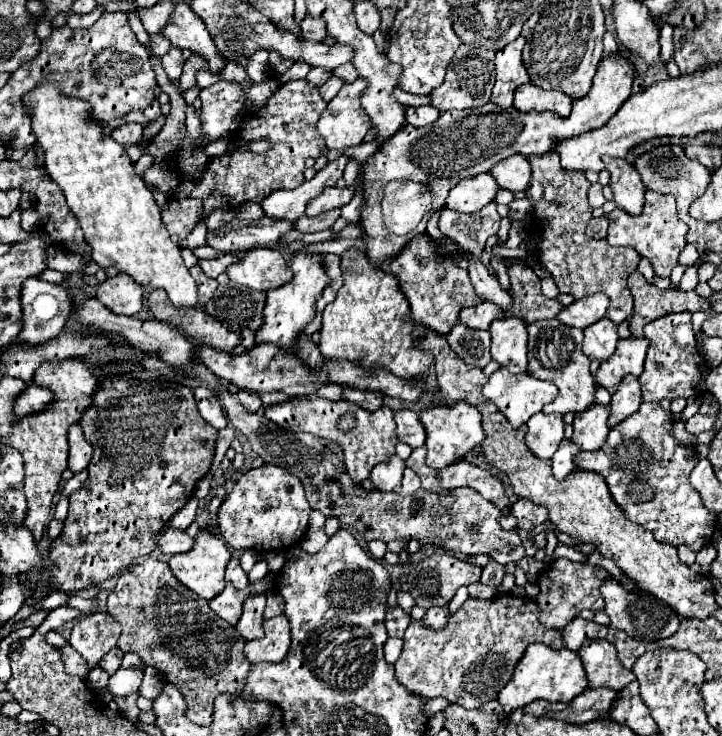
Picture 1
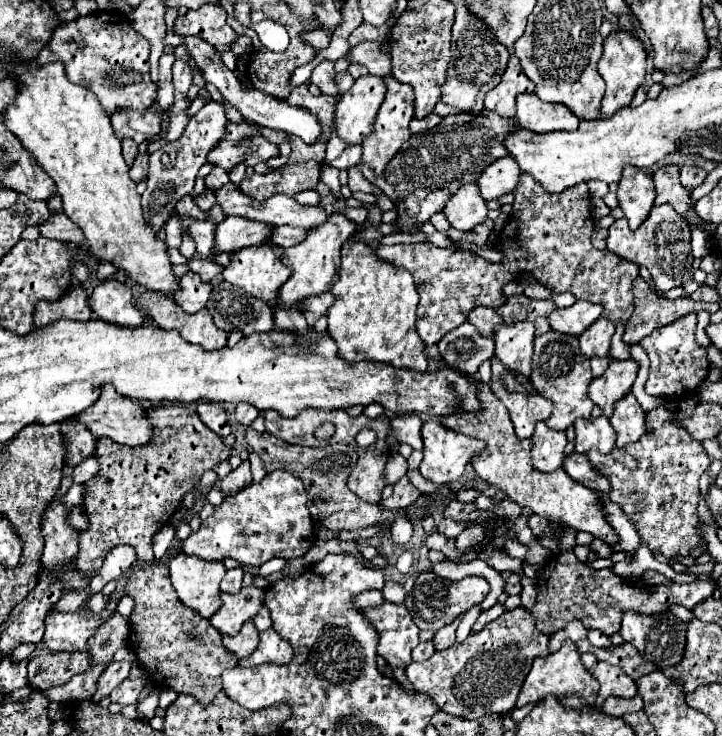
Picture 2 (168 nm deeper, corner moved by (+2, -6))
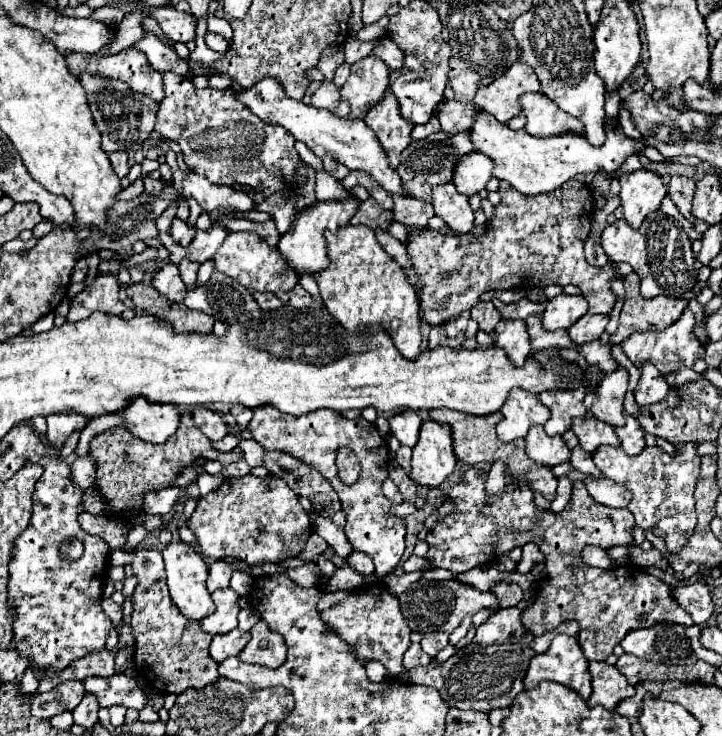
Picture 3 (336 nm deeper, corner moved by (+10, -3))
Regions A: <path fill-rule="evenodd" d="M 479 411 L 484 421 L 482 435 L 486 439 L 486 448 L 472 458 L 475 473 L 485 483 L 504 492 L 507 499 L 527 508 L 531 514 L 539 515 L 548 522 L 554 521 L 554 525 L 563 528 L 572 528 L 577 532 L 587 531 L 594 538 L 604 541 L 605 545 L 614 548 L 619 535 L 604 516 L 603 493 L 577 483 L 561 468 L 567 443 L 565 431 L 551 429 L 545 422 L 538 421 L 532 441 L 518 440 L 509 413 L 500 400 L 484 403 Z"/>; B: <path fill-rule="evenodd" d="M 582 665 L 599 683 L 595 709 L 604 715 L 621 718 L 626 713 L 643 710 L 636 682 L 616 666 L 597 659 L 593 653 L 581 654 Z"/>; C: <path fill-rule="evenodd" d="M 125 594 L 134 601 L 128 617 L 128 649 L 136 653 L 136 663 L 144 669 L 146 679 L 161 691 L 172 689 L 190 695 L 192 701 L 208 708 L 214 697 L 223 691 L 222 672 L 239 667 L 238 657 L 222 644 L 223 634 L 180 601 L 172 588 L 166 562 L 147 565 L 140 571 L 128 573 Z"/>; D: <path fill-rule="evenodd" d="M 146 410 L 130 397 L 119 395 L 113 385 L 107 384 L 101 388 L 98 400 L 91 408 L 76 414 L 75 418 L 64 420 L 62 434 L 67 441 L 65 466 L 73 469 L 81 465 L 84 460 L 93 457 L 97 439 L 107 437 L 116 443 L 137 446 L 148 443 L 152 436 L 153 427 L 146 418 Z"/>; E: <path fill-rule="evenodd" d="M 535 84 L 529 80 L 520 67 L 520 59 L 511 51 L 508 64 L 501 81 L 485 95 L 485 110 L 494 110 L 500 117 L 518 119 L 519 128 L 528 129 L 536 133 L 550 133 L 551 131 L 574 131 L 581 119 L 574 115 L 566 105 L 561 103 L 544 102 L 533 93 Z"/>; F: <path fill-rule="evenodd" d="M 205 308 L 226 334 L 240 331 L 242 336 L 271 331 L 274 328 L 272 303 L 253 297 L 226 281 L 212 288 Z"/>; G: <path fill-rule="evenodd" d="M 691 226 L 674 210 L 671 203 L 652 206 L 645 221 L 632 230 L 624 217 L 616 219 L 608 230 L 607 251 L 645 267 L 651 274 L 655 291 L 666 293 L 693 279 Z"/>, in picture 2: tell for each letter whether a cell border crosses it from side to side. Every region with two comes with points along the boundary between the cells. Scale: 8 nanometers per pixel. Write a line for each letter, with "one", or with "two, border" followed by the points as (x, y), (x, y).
A: two, border (532, 441), (530, 461), (537, 470), (551, 471), (560, 468)
B: two, border (637, 694), (629, 698), (611, 695), (600, 706), (600, 709)
C: one
D: two, border (73, 419), (83, 424), (96, 440)
E: two, border (532, 92), (520, 93), (515, 98), (515, 116)
F: one
G: one

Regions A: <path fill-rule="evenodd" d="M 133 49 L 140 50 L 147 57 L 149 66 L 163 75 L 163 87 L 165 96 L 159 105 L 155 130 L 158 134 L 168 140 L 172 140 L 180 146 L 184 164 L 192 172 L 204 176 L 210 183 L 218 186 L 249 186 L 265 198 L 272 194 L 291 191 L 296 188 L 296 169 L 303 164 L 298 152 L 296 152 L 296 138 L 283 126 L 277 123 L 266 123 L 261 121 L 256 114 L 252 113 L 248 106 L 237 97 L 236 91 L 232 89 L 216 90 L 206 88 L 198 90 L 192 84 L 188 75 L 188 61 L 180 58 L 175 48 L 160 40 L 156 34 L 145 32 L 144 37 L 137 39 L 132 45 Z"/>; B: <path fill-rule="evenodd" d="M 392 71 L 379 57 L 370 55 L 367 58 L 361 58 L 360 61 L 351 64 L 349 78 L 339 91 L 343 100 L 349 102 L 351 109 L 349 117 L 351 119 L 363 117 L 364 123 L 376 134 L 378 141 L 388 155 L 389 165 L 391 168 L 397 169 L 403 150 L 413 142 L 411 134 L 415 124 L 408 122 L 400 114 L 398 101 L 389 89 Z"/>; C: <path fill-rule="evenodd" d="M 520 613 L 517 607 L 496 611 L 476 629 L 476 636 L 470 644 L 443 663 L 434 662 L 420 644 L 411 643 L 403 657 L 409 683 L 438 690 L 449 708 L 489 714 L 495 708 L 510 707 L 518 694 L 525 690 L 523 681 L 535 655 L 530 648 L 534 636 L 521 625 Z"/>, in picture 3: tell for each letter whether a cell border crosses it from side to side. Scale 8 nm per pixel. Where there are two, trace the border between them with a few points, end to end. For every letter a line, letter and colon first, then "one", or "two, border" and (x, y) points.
A: two, border (162, 74), (166, 71), (172, 71), (188, 77)
B: two, border (389, 89), (380, 100), (366, 110), (363, 116)
C: two, border (431, 660), (426, 665), (416, 666), (407, 671)

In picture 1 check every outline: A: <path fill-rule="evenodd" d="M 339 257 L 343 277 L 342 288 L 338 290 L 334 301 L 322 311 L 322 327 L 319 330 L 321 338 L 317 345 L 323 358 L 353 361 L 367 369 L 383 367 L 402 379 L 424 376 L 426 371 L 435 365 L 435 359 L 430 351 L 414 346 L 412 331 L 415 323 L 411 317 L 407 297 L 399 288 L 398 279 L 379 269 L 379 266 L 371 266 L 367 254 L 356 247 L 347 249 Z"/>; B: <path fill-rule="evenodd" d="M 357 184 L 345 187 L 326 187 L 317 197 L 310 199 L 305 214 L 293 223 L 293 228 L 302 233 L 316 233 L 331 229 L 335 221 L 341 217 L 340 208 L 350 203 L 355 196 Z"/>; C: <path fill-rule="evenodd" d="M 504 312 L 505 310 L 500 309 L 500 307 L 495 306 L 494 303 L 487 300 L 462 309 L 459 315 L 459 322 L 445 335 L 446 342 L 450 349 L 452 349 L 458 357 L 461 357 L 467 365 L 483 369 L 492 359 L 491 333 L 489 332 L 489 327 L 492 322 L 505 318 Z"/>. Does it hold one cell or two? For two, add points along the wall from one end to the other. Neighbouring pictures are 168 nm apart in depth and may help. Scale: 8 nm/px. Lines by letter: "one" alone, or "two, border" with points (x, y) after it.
A: one
B: two, border (339, 208), (331, 208), (315, 216), (307, 216), (305, 213)
C: two, border (459, 322), (461, 321), (472, 328), (488, 330)

